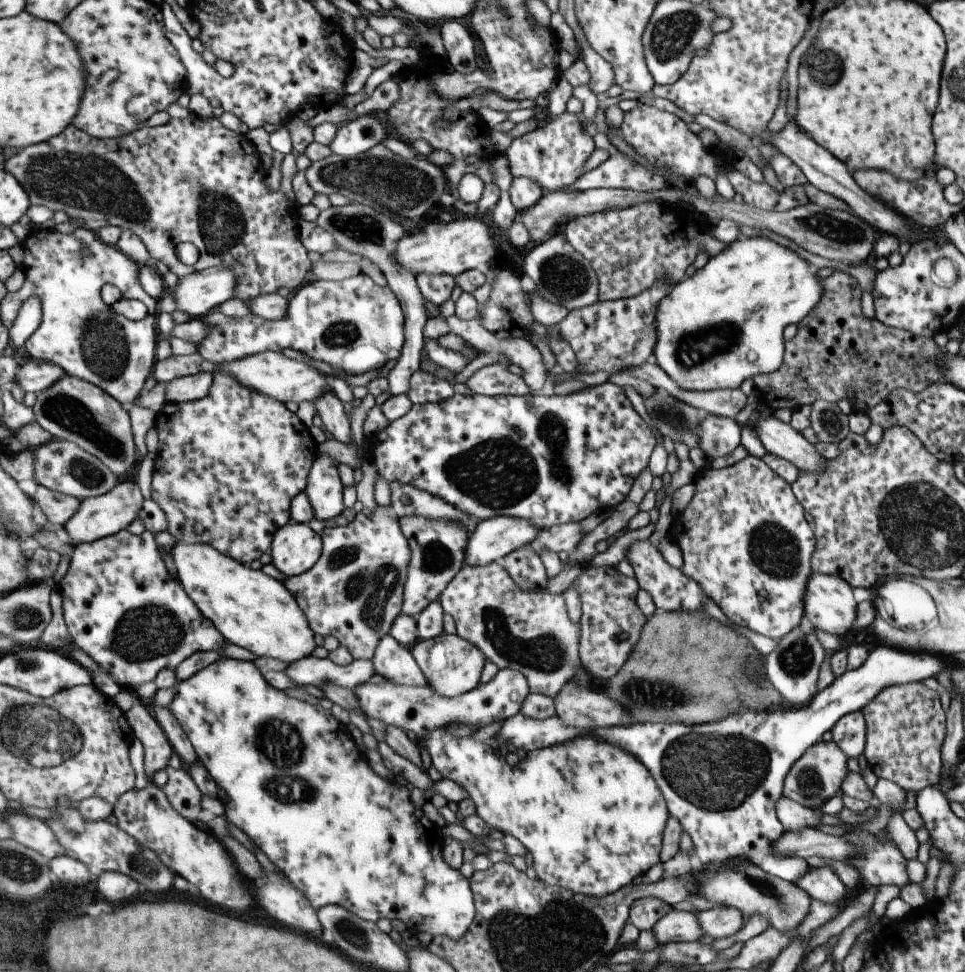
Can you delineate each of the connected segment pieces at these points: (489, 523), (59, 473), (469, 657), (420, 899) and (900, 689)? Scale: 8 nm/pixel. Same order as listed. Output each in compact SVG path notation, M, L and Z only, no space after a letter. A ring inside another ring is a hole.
M498 516L480 521L473 532L468 533L469 539L466 544L466 558L464 562L468 566L483 567L493 562L501 561L507 554L514 552L530 544L540 532L538 526L524 518L512 518L510 516Z
M53 439L34 450L34 482L48 490L76 497L79 501L94 498L110 492L118 477L107 467L80 446L73 442Z
M445 632L430 640L419 640L414 646L411 646L409 651L422 670L422 674L426 676L429 687L445 697L460 696L479 686L480 674L488 662L477 646L470 644L468 640L457 634Z
M230 658L214 661L192 678L177 682L174 689L174 698L167 707L170 708L172 716L176 718L176 722L192 743L198 759L218 786L226 792L228 804L225 806L225 816L227 820L230 824L240 828L242 832L246 832L248 838L262 850L263 856L268 856L287 879L302 894L306 895L314 910L320 910L322 906L338 905L343 906L362 920L376 923L380 918L398 919L406 924L407 930L414 933L426 931L432 935L440 934L440 936L448 936L454 940L458 940L466 934L466 930L470 928L476 914L473 892L469 880L464 878L459 870L454 870L452 866L448 866L444 862L441 852L443 841L441 828L426 817L422 808L418 808L418 805L413 803L412 793L408 791L408 788L404 788L404 785L402 788L398 788L392 782L382 780L370 768L367 758L355 744L348 726L336 720L330 709L287 696L283 690L272 687L264 679L254 662Z
M923 682L888 686L861 711L867 724L863 754L878 779L894 781L906 792L914 792L916 795L924 788L938 787L942 780L940 778L942 776L941 748L947 732L947 718L940 704L938 691L928 689Z

